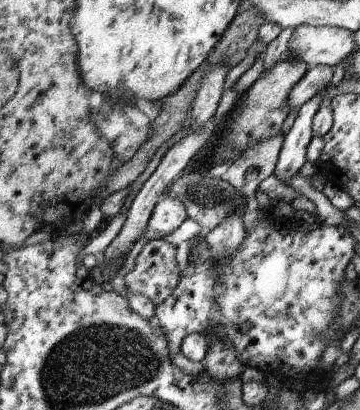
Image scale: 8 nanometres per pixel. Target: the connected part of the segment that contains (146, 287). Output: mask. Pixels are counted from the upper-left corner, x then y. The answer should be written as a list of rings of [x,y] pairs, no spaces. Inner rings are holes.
[[[164,239],[143,245],[134,267],[124,277],[128,292],[145,295],[156,306],[167,301],[182,278],[175,257],[176,247]]]

